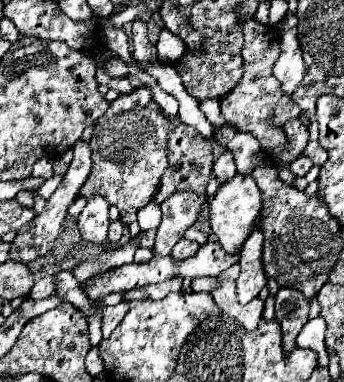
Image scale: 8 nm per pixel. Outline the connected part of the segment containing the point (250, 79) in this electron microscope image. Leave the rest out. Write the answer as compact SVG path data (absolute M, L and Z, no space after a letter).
M252 18L242 20L242 32L244 32L244 46L242 46L244 74L242 74L242 80L238 82L238 86L220 100L222 114L240 132L254 134L258 138L258 142L262 144L264 152L278 156L288 146L288 136L286 136L284 128L272 126L274 108L276 108L278 100L284 96L282 84L278 84L278 80L272 74L272 66L280 52L280 32L276 32L272 26L258 24Z

